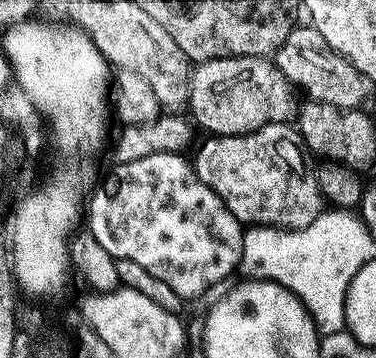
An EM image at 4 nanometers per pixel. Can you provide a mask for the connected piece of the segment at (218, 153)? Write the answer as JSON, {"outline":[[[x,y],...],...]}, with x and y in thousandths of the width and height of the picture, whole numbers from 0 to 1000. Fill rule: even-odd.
{"outline":[[[755,344],[707,349],[628,383],[572,377],[553,405],[516,419],[519,483],[649,631],[809,640],[864,589],[864,553],[840,486],[816,475],[806,441],[811,408],[798,374],[774,355]]]}

